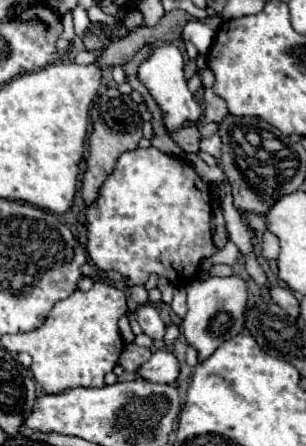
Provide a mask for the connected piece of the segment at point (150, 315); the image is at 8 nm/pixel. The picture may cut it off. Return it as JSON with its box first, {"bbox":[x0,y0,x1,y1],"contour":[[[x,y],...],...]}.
{"bbox":[138,303,166,341],"contour":[[[146,303],[146,305],[142,305],[142,307],[138,309],[138,323],[140,323],[142,331],[144,331],[148,337],[152,337],[154,341],[156,341],[156,339],[164,339],[164,329],[166,329],[166,325],[164,325],[164,321],[160,319],[158,311],[156,311],[150,303]]]}

